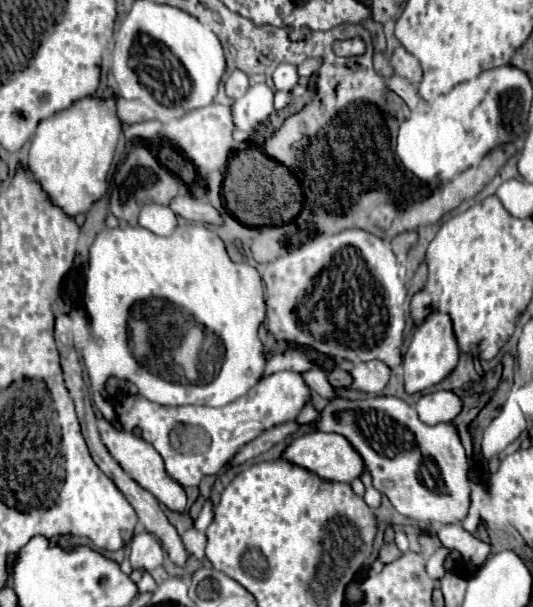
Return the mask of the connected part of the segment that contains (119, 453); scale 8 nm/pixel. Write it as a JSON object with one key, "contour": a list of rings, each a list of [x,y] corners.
{"contour":[[[101,418],[101,420],[97,422],[97,426],[99,426],[99,434],[101,434],[101,438],[103,438],[103,444],[107,446],[107,450],[111,452],[111,456],[119,462],[119,466],[121,466],[127,474],[131,474],[131,478],[133,478],[139,486],[143,486],[145,490],[149,490],[149,492],[151,492],[159,502],[163,502],[167,508],[177,510],[177,512],[183,512],[183,510],[185,510],[185,504],[187,504],[185,490],[183,490],[173,478],[167,476],[159,452],[157,452],[149,442],[145,442],[145,440],[139,438],[139,436],[135,436],[133,432],[117,430],[117,428],[115,428],[111,422],[107,422],[105,418]]]}

